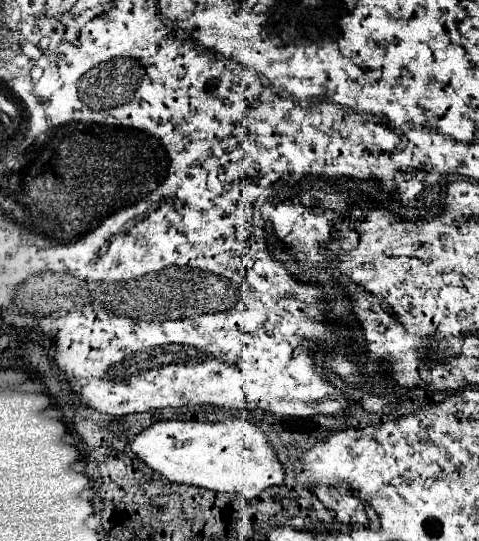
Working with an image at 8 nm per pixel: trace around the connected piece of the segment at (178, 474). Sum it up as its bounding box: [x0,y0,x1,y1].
[130,420,284,500]

